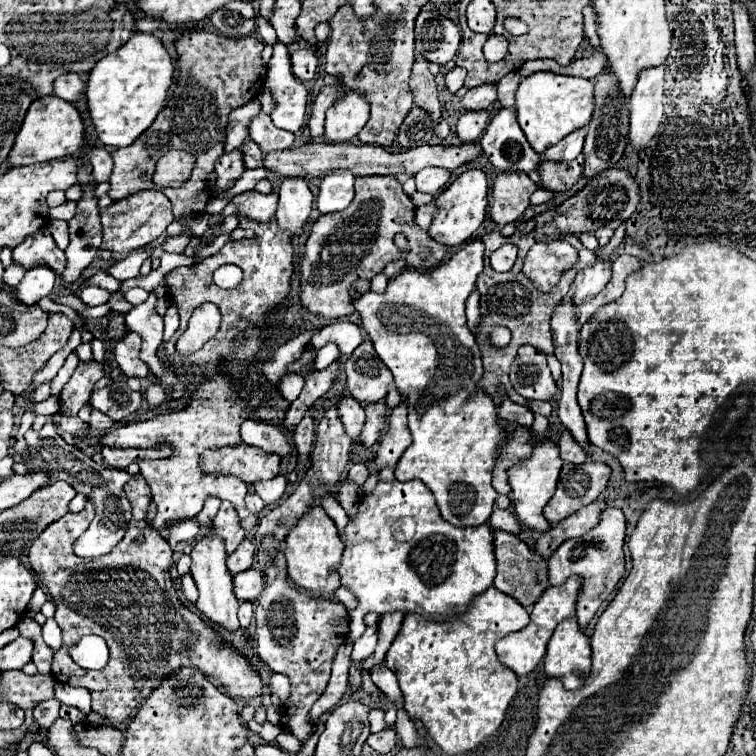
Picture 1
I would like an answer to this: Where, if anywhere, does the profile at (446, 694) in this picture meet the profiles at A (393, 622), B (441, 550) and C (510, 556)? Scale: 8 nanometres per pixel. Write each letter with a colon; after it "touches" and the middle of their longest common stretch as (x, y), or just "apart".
A: touches (394, 638)
B: touches (450, 616)
C: touches (510, 597)

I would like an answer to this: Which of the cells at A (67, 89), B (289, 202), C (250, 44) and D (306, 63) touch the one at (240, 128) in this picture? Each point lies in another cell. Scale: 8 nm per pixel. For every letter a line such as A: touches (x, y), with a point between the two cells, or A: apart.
A: apart
B: apart
C: touches (227, 121)
D: apart

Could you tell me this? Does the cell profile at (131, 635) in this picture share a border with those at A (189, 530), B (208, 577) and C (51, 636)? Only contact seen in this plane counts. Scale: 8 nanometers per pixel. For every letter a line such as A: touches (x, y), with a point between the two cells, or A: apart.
A: touches (168, 542)
B: touches (207, 621)
C: touches (61, 634)

